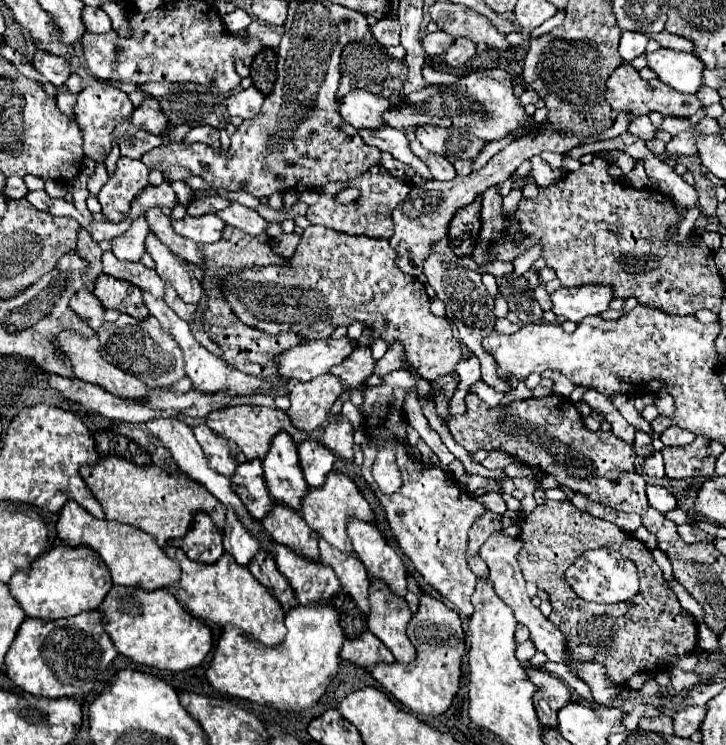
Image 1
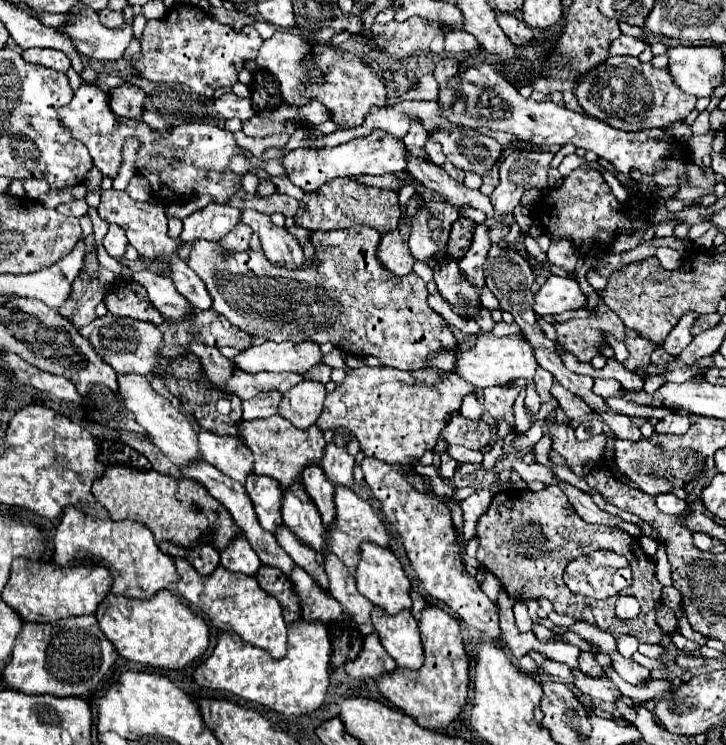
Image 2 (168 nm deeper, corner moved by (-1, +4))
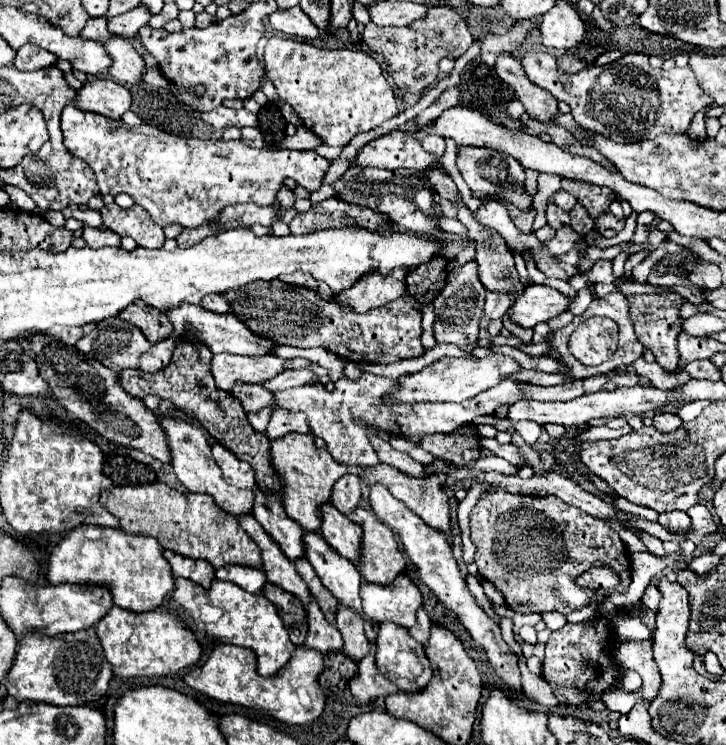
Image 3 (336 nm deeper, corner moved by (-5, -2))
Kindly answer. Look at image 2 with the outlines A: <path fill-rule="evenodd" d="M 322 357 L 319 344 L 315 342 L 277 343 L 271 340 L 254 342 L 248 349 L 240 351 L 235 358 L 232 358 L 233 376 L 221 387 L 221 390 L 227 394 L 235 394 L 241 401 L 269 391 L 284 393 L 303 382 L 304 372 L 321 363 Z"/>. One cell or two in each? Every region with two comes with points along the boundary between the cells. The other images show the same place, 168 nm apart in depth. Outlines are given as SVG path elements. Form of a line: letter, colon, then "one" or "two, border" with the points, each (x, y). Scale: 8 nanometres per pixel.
A: two, border (234, 368), (245, 373), (291, 371), (302, 375)

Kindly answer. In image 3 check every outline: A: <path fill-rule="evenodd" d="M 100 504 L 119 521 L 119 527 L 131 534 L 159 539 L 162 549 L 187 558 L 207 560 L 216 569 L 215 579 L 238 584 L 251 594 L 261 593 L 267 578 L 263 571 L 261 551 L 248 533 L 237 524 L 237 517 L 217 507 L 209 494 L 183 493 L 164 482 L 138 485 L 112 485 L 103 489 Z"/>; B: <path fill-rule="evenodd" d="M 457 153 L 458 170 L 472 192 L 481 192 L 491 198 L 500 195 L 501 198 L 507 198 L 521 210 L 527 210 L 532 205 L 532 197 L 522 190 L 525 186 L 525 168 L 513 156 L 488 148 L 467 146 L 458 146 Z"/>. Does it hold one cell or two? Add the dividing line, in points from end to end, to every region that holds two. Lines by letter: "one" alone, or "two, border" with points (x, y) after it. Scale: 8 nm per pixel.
A: two, border (216, 569), (228, 563), (249, 565), (262, 569)
B: one

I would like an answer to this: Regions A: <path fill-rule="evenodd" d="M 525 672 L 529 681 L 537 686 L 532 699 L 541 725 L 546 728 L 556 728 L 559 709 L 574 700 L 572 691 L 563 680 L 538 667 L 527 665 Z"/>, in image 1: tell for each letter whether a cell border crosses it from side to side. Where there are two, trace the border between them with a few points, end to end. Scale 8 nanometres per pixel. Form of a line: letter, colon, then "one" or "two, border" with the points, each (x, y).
A: one

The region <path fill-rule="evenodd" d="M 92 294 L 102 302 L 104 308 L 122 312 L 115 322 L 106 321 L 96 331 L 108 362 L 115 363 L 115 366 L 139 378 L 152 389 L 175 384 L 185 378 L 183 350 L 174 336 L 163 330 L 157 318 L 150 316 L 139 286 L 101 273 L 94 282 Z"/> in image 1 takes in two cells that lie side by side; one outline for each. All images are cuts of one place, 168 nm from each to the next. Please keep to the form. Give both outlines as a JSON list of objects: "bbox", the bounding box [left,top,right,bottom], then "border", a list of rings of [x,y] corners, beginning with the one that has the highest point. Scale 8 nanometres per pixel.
[{"bbox":[92,273,150,319],"border":[[[101,273],[94,282],[92,294],[102,302],[106,309],[115,309],[138,319],[150,316],[139,286]]]},{"bbox":[96,313,185,389],"border":[[[121,313],[118,317],[115,322],[106,321],[96,331],[102,343],[102,353],[108,362],[115,363],[115,366],[139,378],[152,389],[175,384],[185,378],[183,350],[174,336],[163,330],[155,316],[138,319]]]}]

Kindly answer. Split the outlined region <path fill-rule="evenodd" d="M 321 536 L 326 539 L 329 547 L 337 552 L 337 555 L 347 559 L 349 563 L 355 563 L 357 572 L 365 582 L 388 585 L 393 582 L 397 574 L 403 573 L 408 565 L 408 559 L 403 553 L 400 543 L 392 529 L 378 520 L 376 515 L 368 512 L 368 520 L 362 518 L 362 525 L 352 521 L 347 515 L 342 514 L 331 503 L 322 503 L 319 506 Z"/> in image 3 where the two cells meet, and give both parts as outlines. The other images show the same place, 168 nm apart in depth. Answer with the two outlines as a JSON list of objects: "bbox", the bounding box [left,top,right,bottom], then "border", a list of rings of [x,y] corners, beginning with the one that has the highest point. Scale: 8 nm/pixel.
[{"bbox":[319,503,362,563],"border":[[[331,503],[319,506],[321,536],[337,555],[347,559],[349,563],[359,563],[362,528],[347,515],[342,514]]]},{"bbox":[357,512,408,585],"border":[[[368,512],[368,520],[362,518],[362,537],[357,572],[365,582],[388,585],[397,574],[403,573],[408,559],[392,529]]]}]

